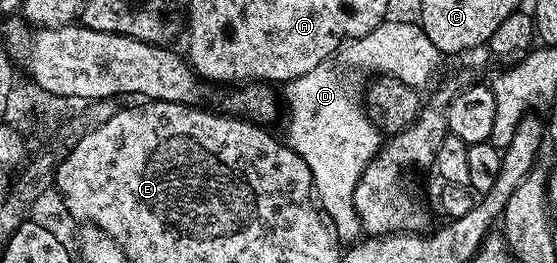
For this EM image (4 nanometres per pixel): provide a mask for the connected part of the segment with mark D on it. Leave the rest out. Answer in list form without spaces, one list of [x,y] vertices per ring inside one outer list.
[[[390,17],[380,25],[376,25],[376,29],[372,29],[372,33],[364,33],[364,37],[352,39],[343,43],[341,48],[335,51],[329,59],[320,61],[320,65],[316,65],[316,69],[312,69],[308,73],[304,73],[300,77],[296,77],[285,84],[284,91],[286,91],[286,101],[284,97],[284,119],[286,115],[286,135],[284,134],[284,142],[286,146],[290,147],[302,158],[304,165],[308,165],[308,169],[312,175],[312,181],[314,182],[314,193],[317,202],[320,204],[321,210],[324,212],[331,228],[337,233],[339,240],[346,241],[346,239],[350,239],[349,241],[354,241],[363,234],[362,226],[360,225],[360,217],[356,213],[354,194],[356,193],[356,185],[360,181],[364,169],[372,162],[375,155],[377,155],[380,146],[380,132],[378,128],[374,126],[374,122],[366,115],[366,108],[364,106],[364,88],[367,86],[368,80],[374,76],[381,77],[383,75],[390,75],[393,79],[399,79],[404,85],[408,85],[415,89],[422,89],[422,86],[437,73],[438,59],[440,60],[440,52],[436,49],[436,45],[432,45],[432,41],[428,41],[424,29],[417,22],[411,21],[411,23],[401,23],[400,20]]]

